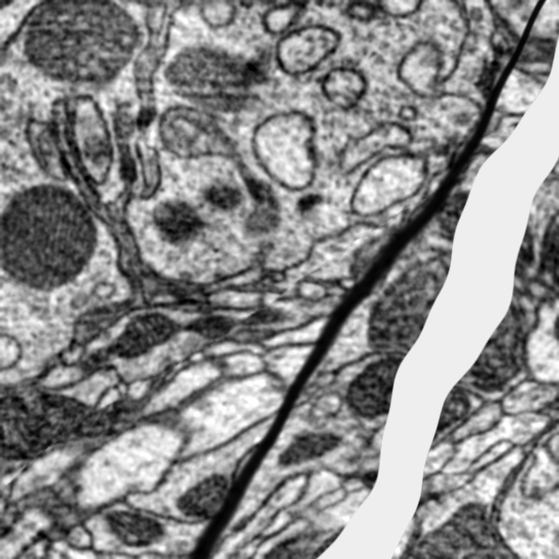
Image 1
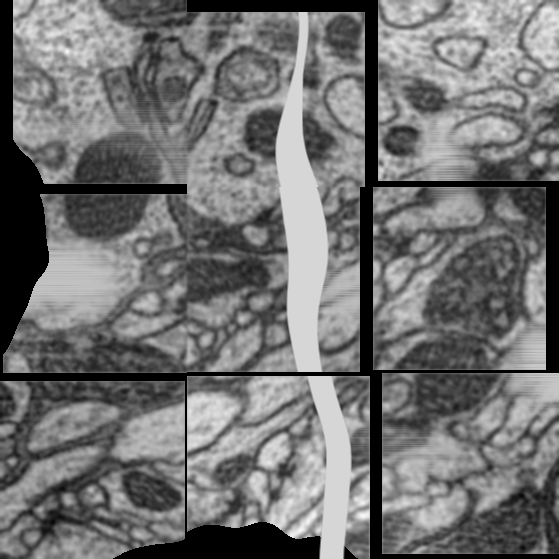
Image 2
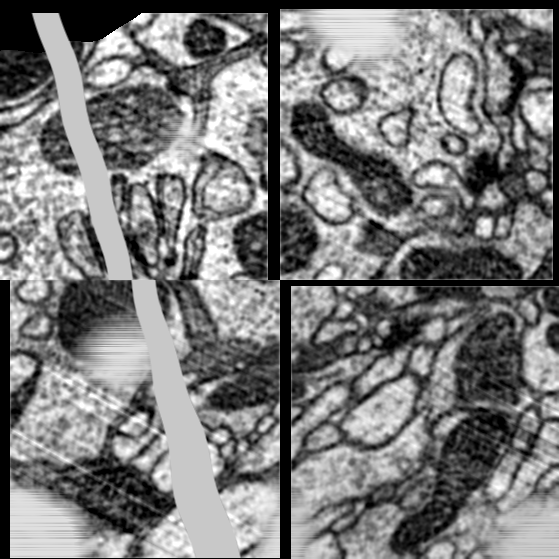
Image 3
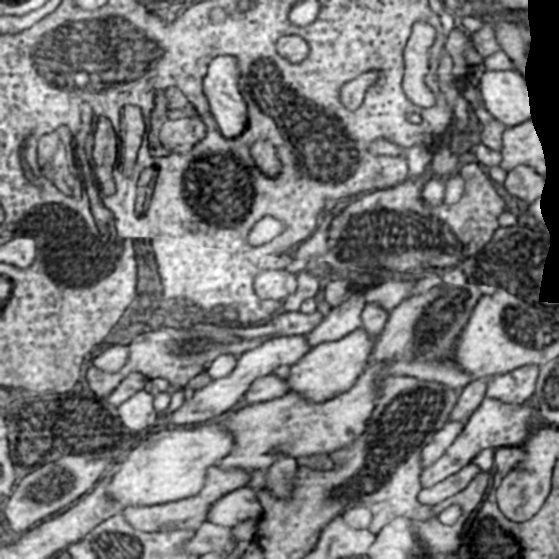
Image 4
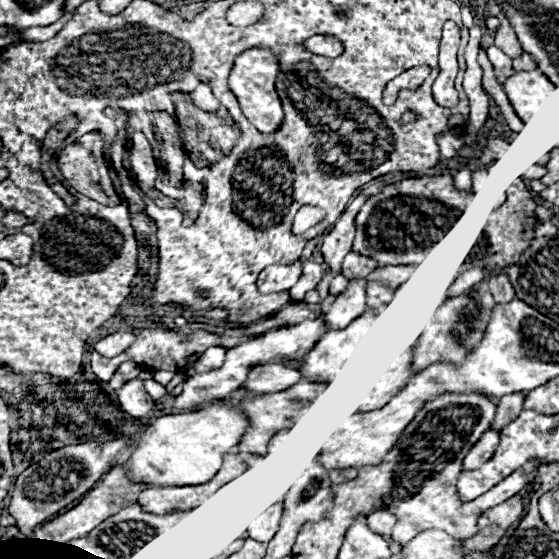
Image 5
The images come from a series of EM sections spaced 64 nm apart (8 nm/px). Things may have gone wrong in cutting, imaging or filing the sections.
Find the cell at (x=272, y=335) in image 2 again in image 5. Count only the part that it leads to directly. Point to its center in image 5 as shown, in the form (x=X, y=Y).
(x=271, y=378)

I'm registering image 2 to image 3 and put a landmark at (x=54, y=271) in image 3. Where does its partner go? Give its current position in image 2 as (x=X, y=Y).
(x=96, y=123)

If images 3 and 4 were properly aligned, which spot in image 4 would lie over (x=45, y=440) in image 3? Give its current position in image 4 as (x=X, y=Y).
(x=17, y=363)

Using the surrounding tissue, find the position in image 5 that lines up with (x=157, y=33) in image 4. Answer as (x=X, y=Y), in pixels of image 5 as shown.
(x=174, y=34)

